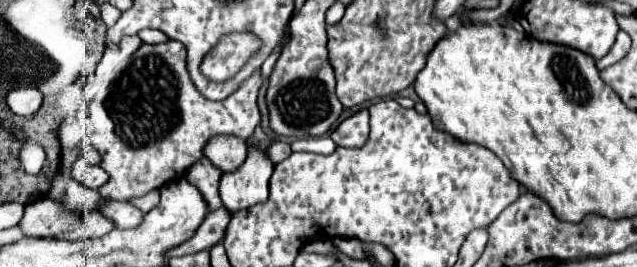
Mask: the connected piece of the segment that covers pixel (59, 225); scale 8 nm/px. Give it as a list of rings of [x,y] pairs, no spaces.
[[[39,200],[25,206],[23,220],[19,222],[25,236],[31,238],[57,238],[57,240],[87,240],[109,234],[115,224],[103,214],[81,216],[63,210],[53,200]]]

